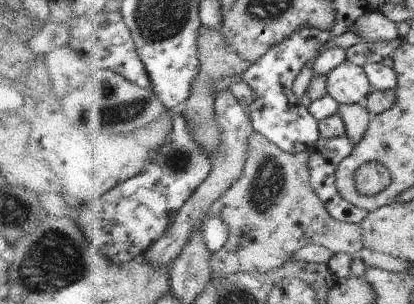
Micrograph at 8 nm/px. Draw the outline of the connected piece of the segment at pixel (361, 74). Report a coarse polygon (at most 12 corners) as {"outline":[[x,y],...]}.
{"outline":[[345,60],[328,76],[338,105],[363,103],[372,84],[359,62]]}

